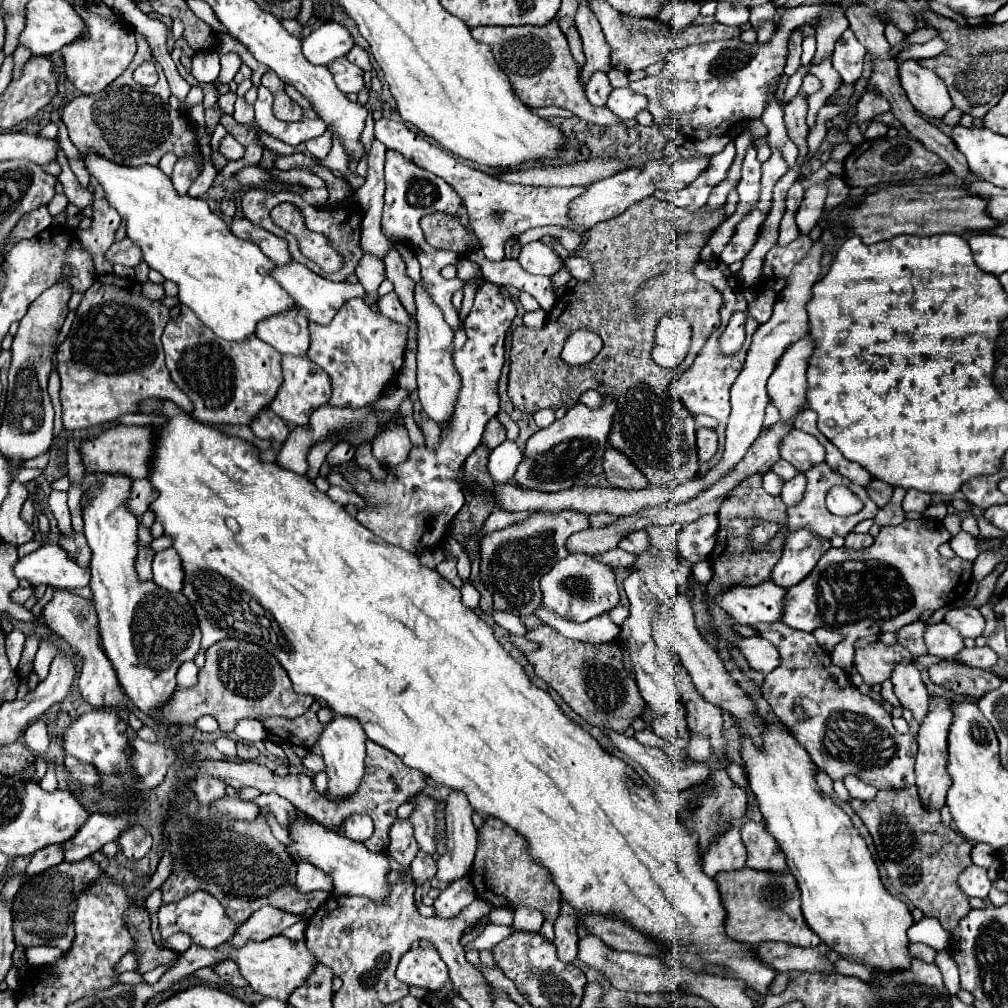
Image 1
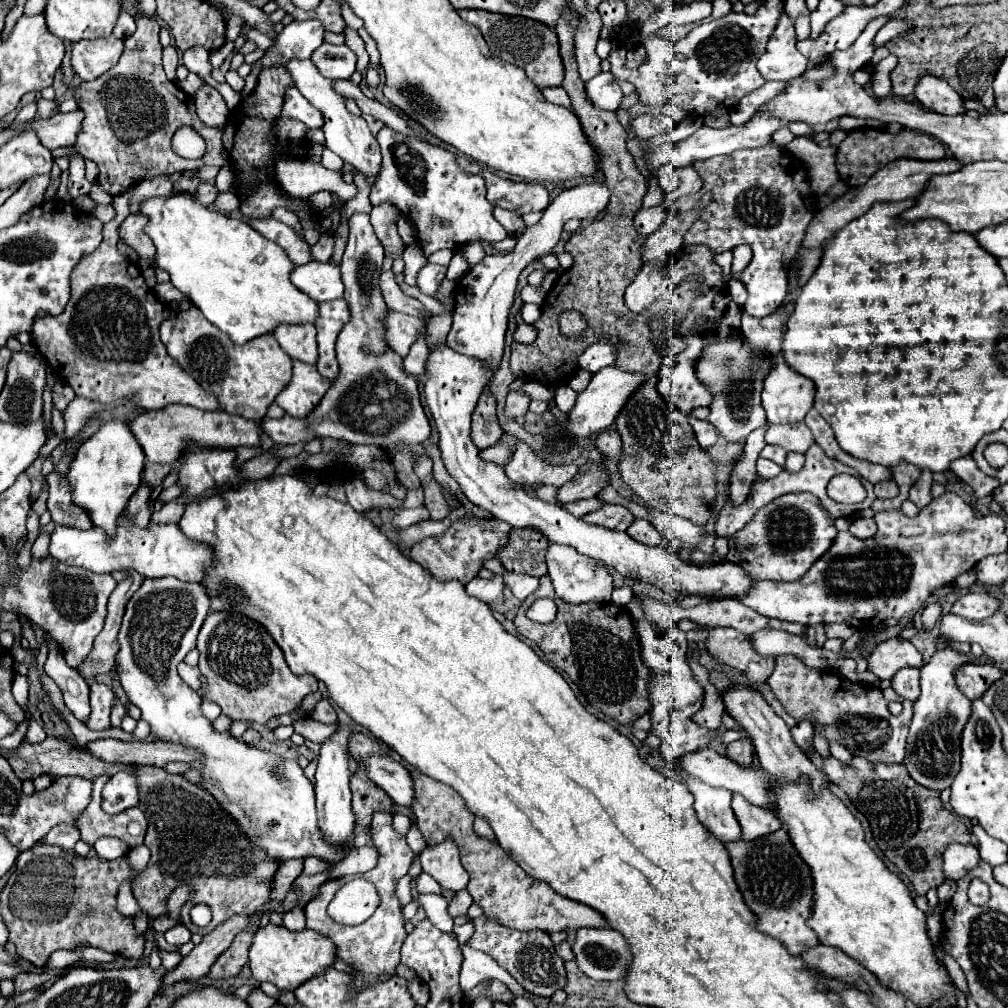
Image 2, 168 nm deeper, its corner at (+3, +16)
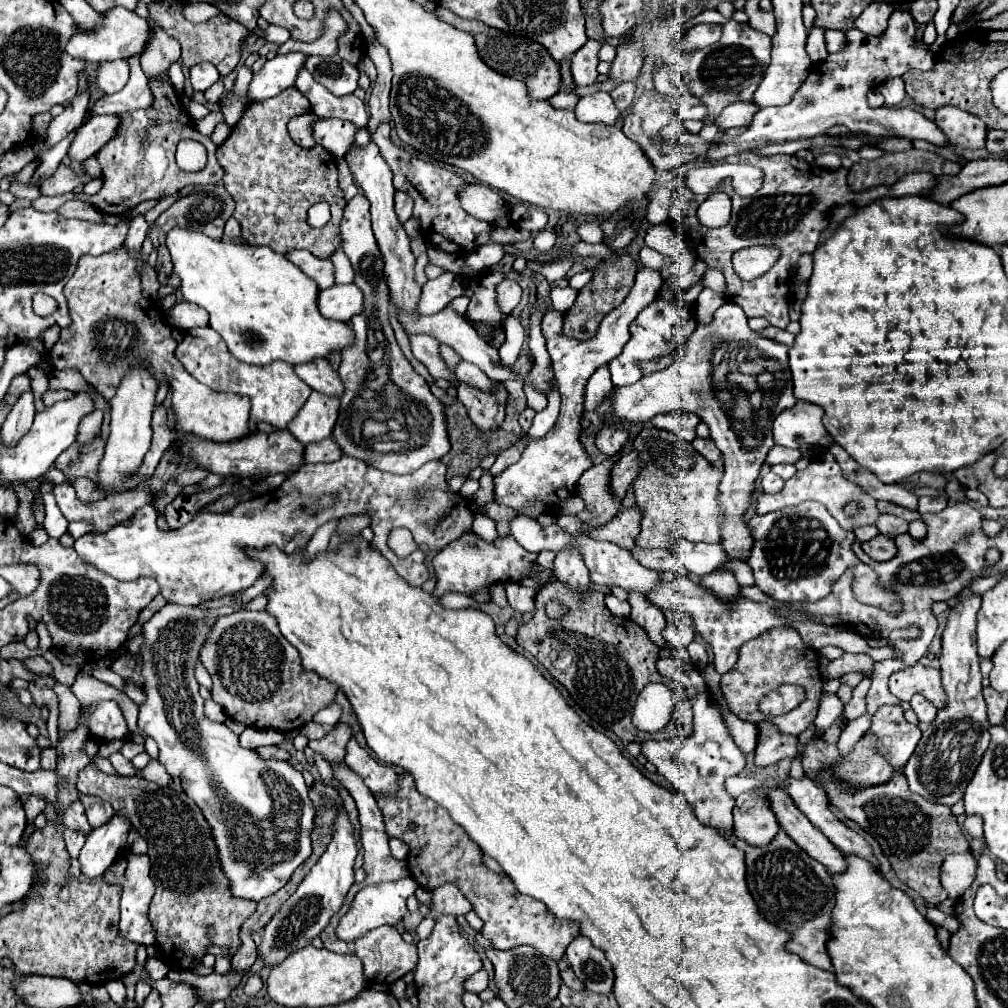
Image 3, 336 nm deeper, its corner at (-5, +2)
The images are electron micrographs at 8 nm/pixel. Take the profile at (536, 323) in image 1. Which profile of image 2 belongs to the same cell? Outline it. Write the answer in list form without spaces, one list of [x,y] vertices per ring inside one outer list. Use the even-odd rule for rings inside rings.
[[[521,313],[516,314],[516,321],[518,330],[514,332],[514,338],[516,338],[518,342],[522,342],[522,344],[530,344],[530,342],[534,342],[534,338],[536,338],[536,330],[534,330],[530,324],[526,324],[526,322],[522,320]]]

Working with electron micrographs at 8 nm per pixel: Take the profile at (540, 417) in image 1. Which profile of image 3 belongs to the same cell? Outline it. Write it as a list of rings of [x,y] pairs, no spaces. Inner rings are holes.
[[[550,388],[550,392],[552,392],[552,394],[548,396],[548,406],[534,416],[532,426],[530,426],[530,430],[528,430],[528,436],[532,436],[532,438],[542,438],[542,436],[546,436],[546,434],[554,428],[554,424],[556,424],[558,410],[560,410],[560,394],[558,394],[558,390],[554,390],[554,388]]]

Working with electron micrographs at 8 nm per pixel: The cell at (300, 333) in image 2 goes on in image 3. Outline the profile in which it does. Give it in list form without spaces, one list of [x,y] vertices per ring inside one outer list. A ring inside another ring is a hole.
[[[318,358],[312,364],[298,364],[298,366],[294,366],[294,370],[312,390],[316,390],[320,394],[340,398],[344,392],[338,372],[324,358]]]

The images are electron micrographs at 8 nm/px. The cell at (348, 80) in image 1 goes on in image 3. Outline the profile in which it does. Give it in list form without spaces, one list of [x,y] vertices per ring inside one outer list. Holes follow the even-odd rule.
[[[338,54],[308,56],[304,68],[312,72],[314,80],[328,88],[328,92],[332,92],[334,96],[346,96],[358,88],[358,68],[344,62]]]

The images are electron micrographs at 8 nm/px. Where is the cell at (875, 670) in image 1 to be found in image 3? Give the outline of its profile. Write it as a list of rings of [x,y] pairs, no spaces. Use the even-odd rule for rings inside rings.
[[[916,664],[912,668],[906,668],[902,672],[892,674],[890,692],[904,702],[910,702],[910,698],[914,694],[922,694],[938,710],[948,704],[948,698],[944,694],[942,684],[940,684],[940,670],[928,668],[922,664]]]

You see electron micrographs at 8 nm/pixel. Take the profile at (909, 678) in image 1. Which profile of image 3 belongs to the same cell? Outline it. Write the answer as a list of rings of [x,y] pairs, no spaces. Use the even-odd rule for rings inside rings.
[[[916,694],[912,700],[910,700],[910,706],[912,706],[912,710],[916,712],[916,716],[920,718],[920,722],[922,724],[930,724],[934,718],[936,718],[936,706],[932,706],[924,696],[920,696],[920,694]]]

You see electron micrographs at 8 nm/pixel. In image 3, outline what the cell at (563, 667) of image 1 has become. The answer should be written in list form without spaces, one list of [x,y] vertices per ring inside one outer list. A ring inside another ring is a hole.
[[[564,582],[546,584],[540,594],[536,594],[536,614],[530,622],[522,624],[516,634],[520,648],[528,650],[554,680],[558,680],[572,696],[572,700],[600,726],[614,732],[624,744],[638,738],[638,728],[632,726],[632,710],[638,694],[650,682],[662,682],[672,690],[674,708],[668,724],[656,732],[648,734],[648,740],[668,740],[674,736],[692,734],[692,708],[686,698],[684,688],[668,678],[662,678],[656,670],[656,660],[660,648],[650,642],[648,634],[628,618],[616,618],[604,604],[606,594],[588,592],[580,594]],[[548,600],[560,600],[570,608],[564,620],[550,620],[544,614]]]

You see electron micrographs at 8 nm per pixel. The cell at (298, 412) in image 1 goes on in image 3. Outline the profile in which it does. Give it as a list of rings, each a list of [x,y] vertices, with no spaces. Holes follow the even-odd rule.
[[[312,392],[306,404],[296,414],[296,418],[288,424],[288,430],[302,444],[312,444],[330,438],[338,418],[338,404],[338,398]]]

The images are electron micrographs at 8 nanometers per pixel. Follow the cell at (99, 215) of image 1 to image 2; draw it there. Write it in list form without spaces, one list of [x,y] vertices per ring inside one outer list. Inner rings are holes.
[[[142,14],[134,16],[136,32],[124,40],[124,54],[118,64],[92,82],[82,82],[74,90],[78,108],[84,112],[84,124],[78,132],[76,150],[94,160],[100,168],[98,184],[112,196],[126,192],[140,176],[174,174],[202,166],[226,166],[222,132],[200,122],[194,110],[194,98],[168,80],[162,66],[162,44],[158,42],[160,24]],[[192,126],[206,142],[206,154],[198,160],[186,160],[172,150],[172,136],[178,128]]]

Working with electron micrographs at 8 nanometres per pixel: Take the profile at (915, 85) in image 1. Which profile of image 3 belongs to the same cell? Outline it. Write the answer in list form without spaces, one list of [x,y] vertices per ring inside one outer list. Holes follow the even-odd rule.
[[[944,106],[936,110],[936,126],[946,134],[954,146],[960,146],[964,150],[980,150],[986,146],[986,124],[954,106]]]

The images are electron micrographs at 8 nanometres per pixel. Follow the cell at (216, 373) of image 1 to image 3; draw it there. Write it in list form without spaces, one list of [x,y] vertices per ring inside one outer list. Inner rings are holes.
[[[210,326],[206,328],[194,328],[184,334],[184,340],[176,348],[176,358],[184,364],[186,372],[194,376],[198,382],[206,384],[208,388],[214,388],[218,392],[234,392],[234,394],[246,394],[252,400],[250,410],[250,428],[256,430],[256,422],[268,422],[274,428],[286,428],[288,422],[298,414],[298,410],[304,406],[304,402],[310,396],[310,388],[298,378],[294,372],[294,366],[288,366],[286,362],[272,362],[266,366],[250,366],[240,360],[236,360],[228,348],[226,342],[214,332]]]

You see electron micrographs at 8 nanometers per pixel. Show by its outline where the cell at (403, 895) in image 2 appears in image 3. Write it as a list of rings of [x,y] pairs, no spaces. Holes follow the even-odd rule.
[[[402,878],[402,880],[396,880],[396,882],[380,882],[380,884],[372,884],[372,886],[366,886],[362,888],[354,902],[352,902],[352,908],[348,914],[344,914],[344,918],[340,920],[338,928],[336,928],[336,934],[338,938],[350,942],[358,936],[362,936],[364,932],[370,932],[378,926],[384,926],[384,924],[392,924],[396,926],[402,916],[408,912],[406,910],[406,900],[408,896],[412,896],[416,892],[416,882],[412,878]]]

